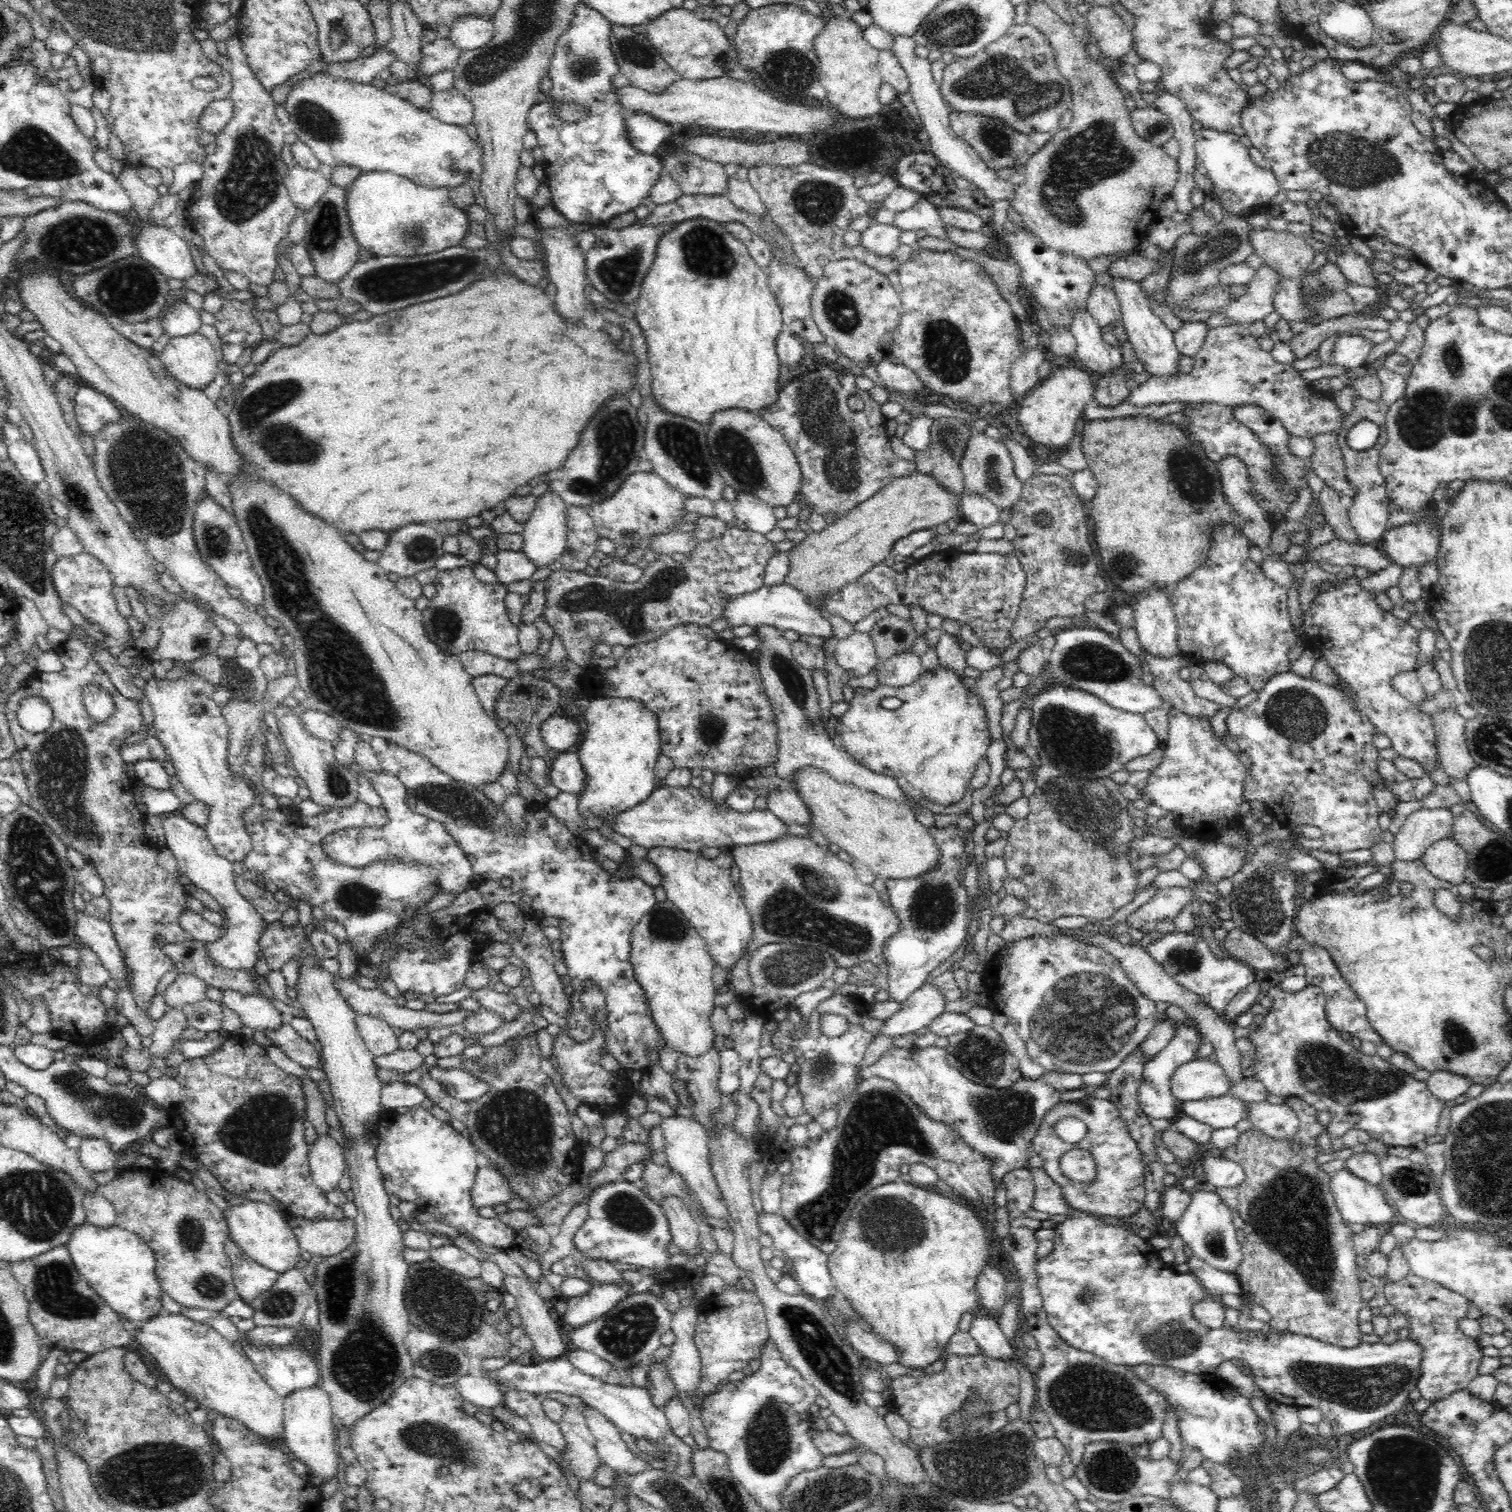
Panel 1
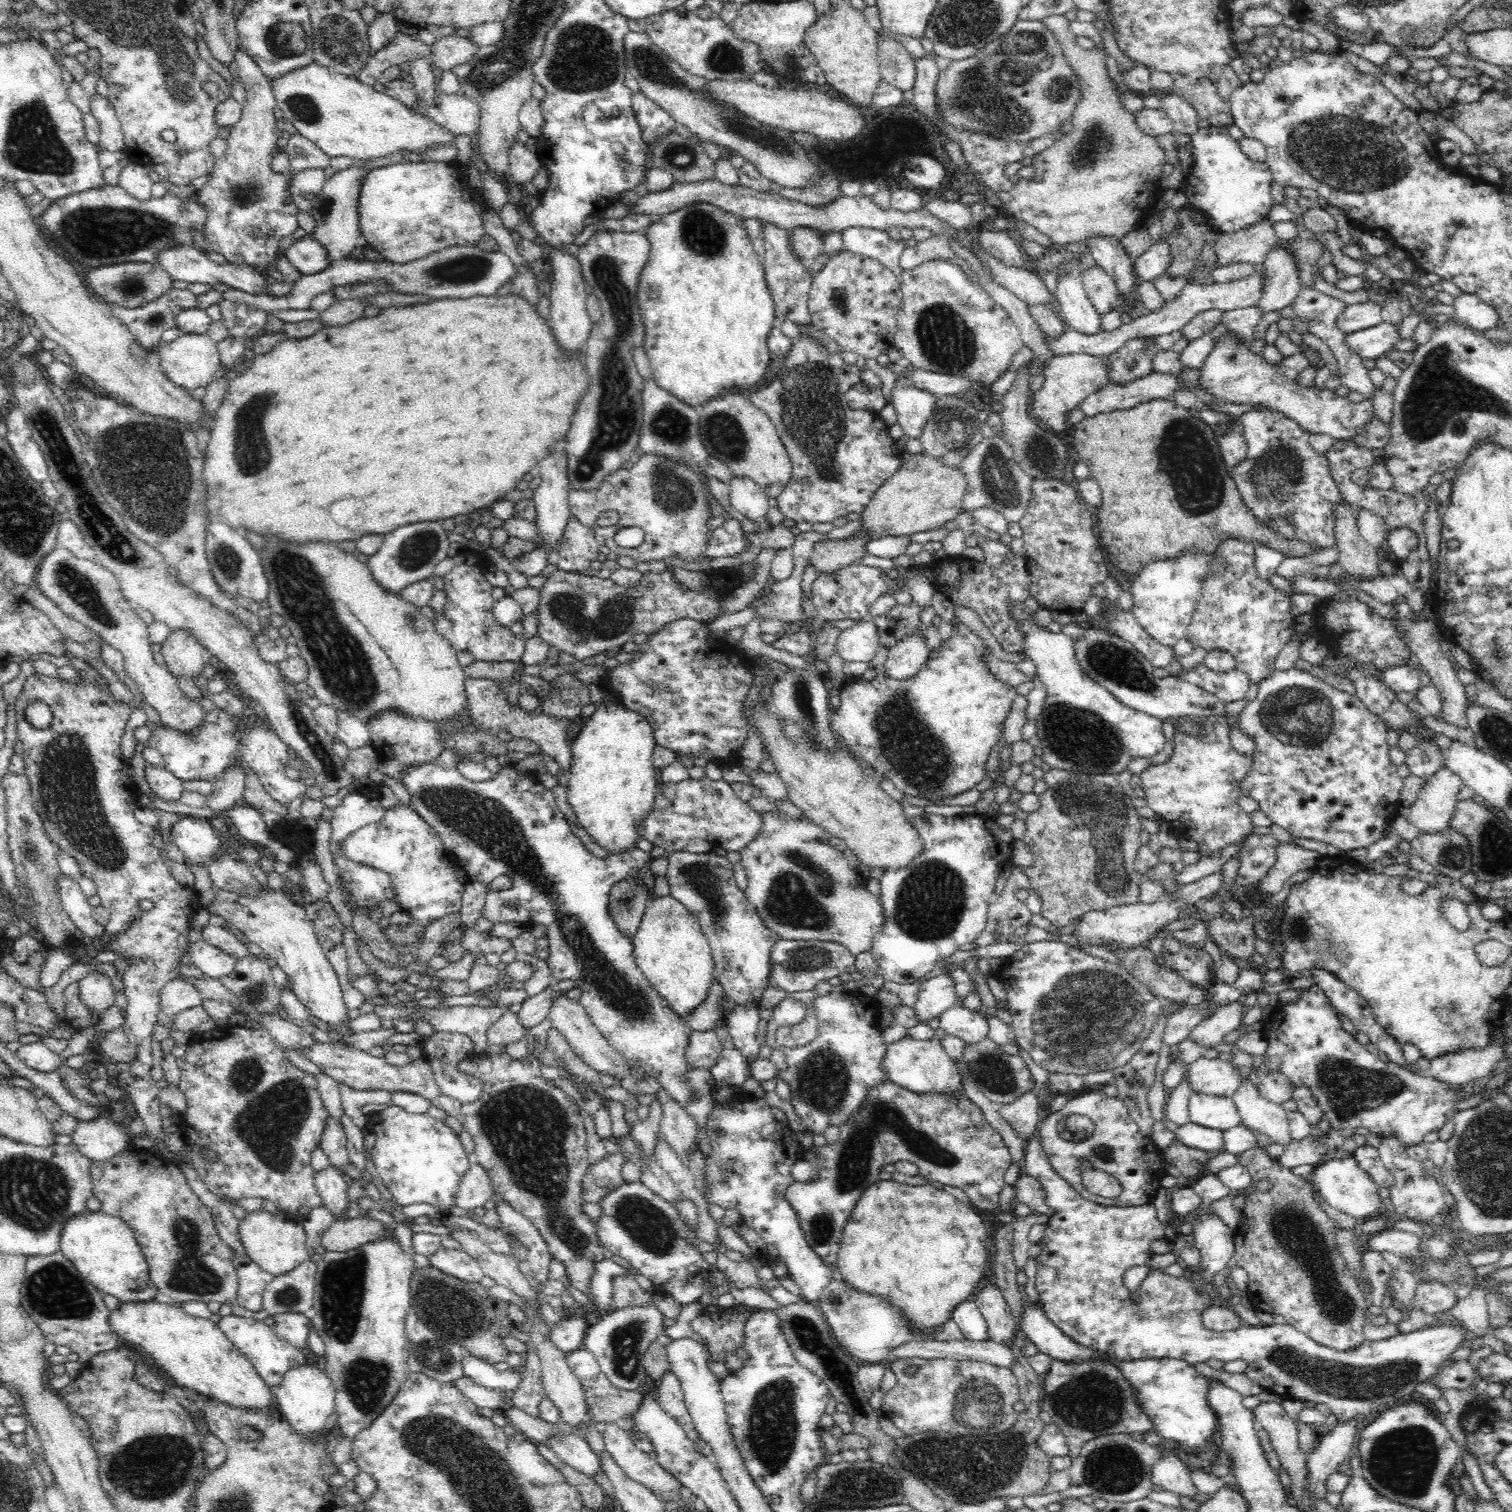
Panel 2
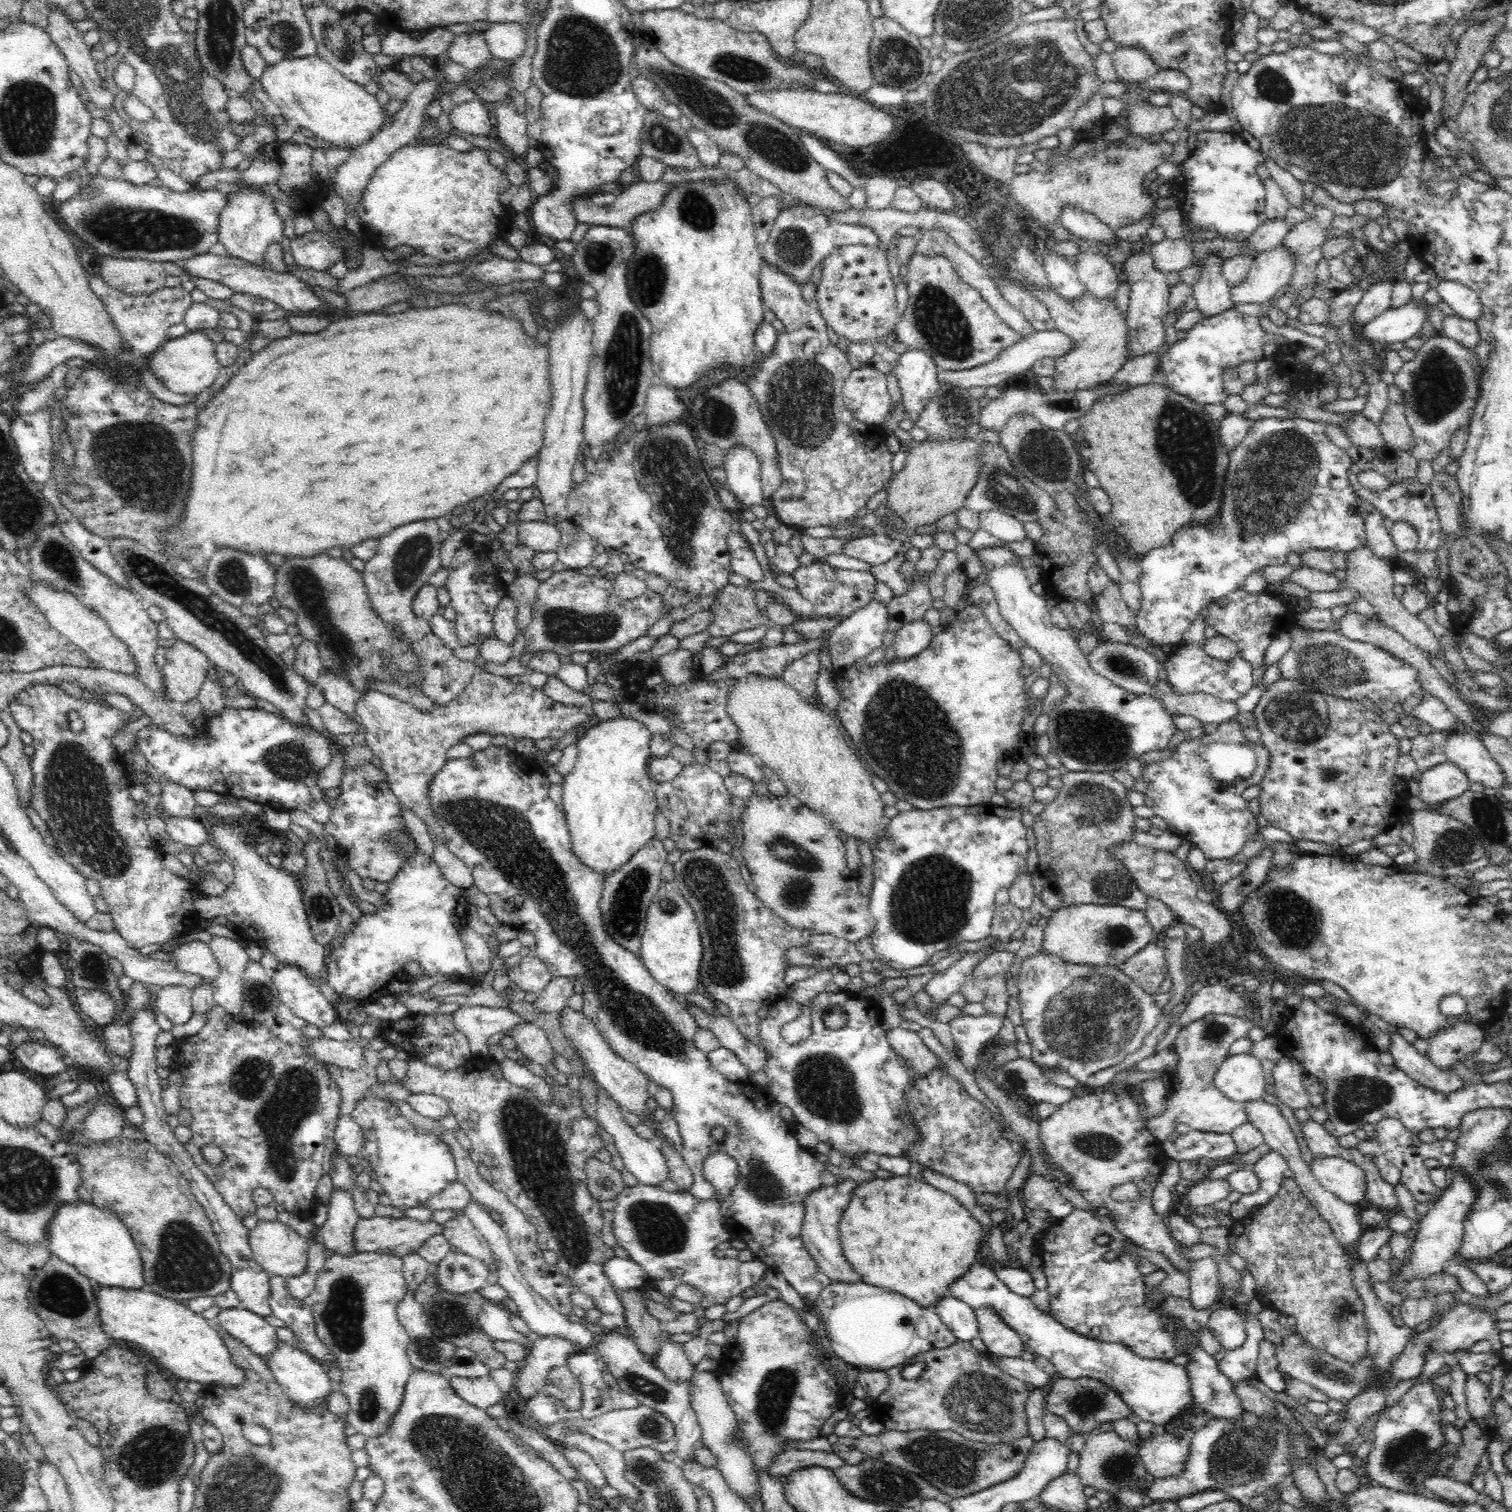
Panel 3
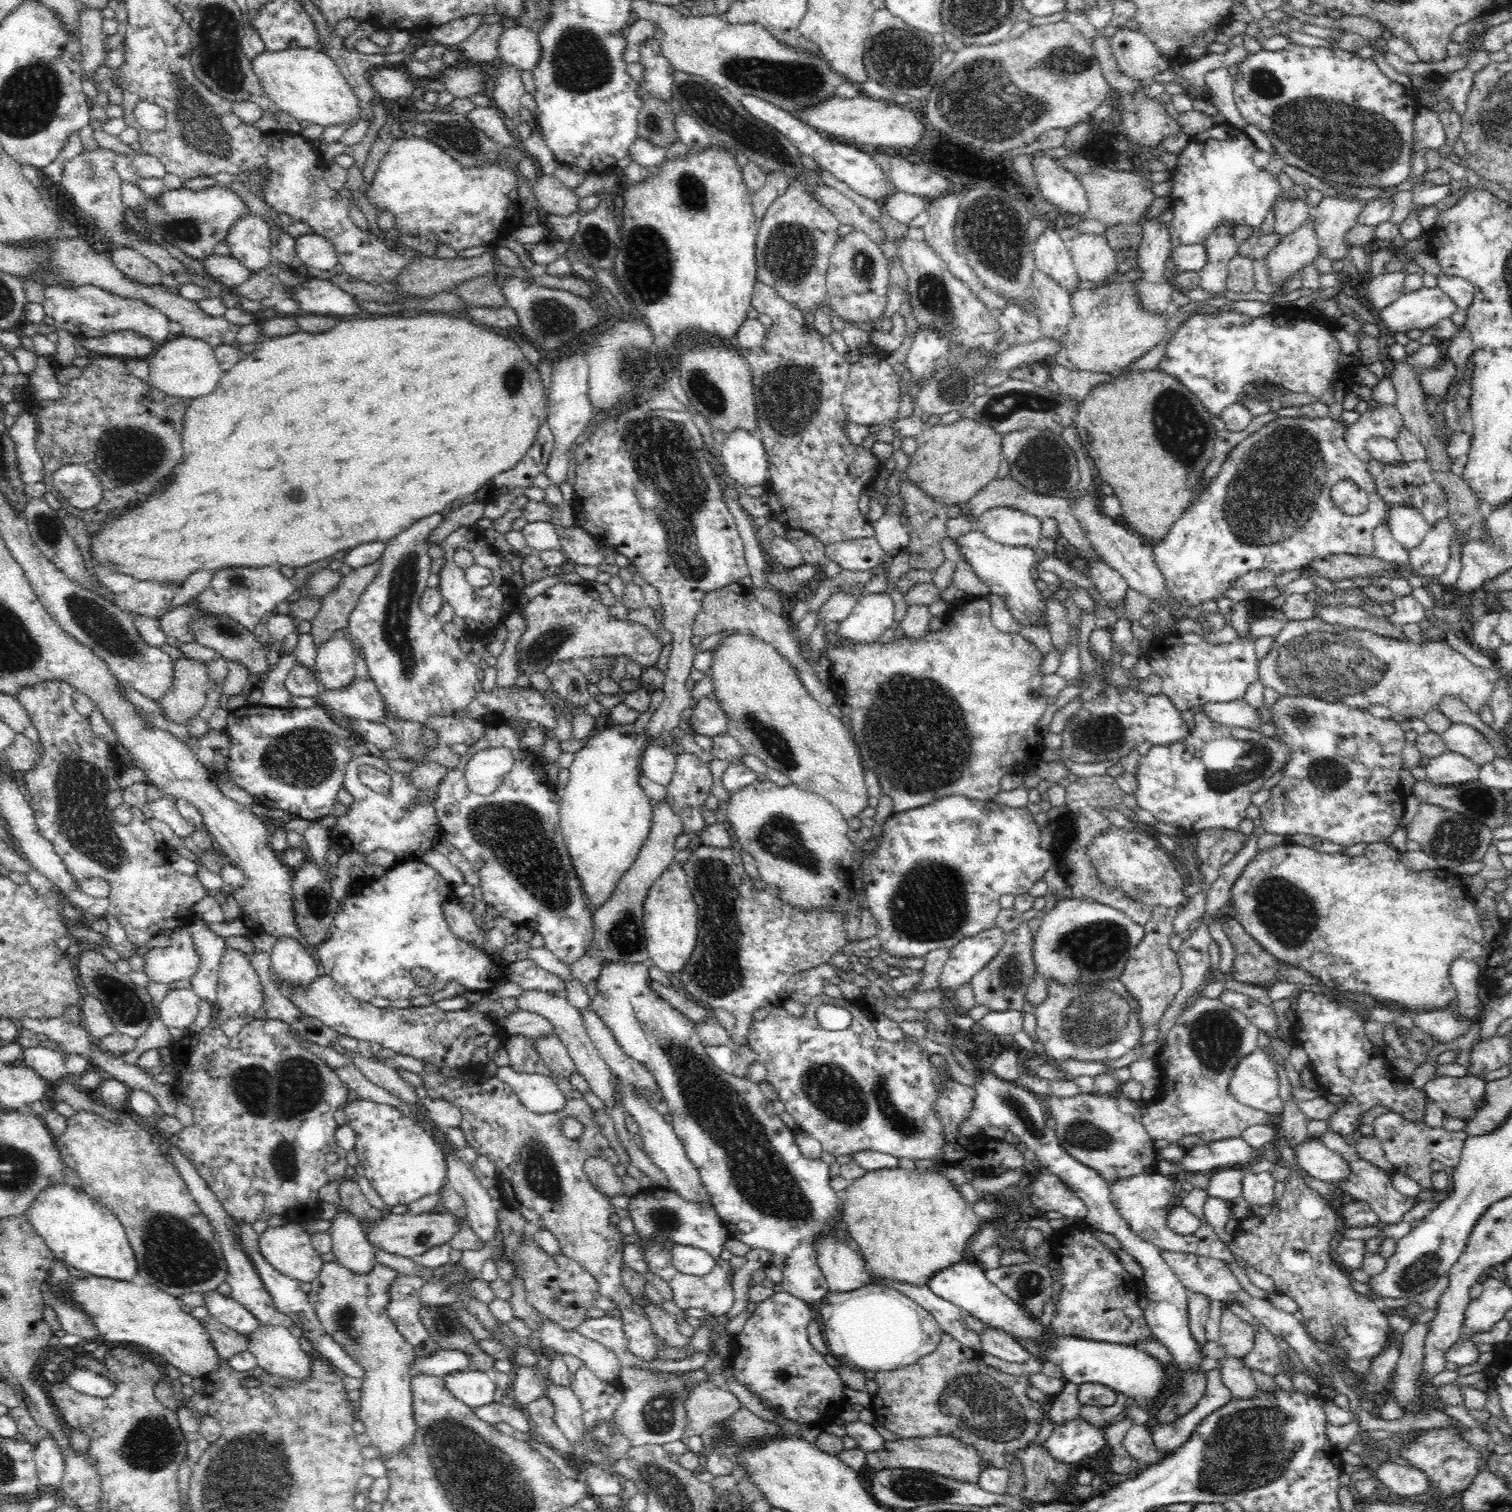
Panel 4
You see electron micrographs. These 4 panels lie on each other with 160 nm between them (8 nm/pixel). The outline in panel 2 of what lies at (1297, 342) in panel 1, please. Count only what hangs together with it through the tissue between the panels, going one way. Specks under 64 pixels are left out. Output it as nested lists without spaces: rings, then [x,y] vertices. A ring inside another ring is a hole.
[[[1368,299],[1364,303],[1348,305],[1346,310],[1338,317],[1336,324],[1348,334],[1366,330],[1383,321],[1381,317],[1382,309],[1383,307],[1374,302],[1374,299]]]

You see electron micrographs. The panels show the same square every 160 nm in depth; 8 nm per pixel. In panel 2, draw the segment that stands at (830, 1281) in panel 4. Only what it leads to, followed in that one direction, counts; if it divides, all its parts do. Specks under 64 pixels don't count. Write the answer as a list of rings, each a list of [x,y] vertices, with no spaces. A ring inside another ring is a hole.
[[[890,1080],[872,1086],[862,1104],[862,1108],[840,1126],[840,1138],[835,1144],[816,1147],[819,1161],[814,1162],[819,1171],[817,1177],[809,1181],[794,1181],[786,1188],[786,1201],[798,1214],[807,1243],[812,1250],[832,1269],[836,1269],[836,1260],[840,1248],[841,1234],[851,1212],[861,1194],[878,1181],[878,1174],[884,1164],[896,1161],[911,1162],[919,1168],[919,1174],[927,1180],[941,1185],[949,1184],[966,1192],[971,1204],[982,1210],[999,1208],[998,1198],[1004,1188],[1004,1174],[1012,1164],[1010,1150],[1002,1136],[986,1121],[984,1112],[964,1093],[942,1095],[938,1093],[916,1093],[898,1086]]]

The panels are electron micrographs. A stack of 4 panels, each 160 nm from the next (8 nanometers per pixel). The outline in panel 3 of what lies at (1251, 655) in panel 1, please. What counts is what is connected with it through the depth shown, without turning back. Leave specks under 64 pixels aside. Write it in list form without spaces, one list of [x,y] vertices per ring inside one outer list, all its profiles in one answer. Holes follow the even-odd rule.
[[[1243,583],[1238,590],[1215,599],[1214,602],[1200,610],[1200,614],[1205,619],[1205,624],[1212,625],[1217,634],[1230,638],[1237,645],[1238,655],[1254,668],[1262,666],[1266,650],[1274,638],[1280,632],[1286,631],[1290,624],[1294,624],[1292,618],[1288,616],[1288,614],[1294,613],[1294,609],[1285,595],[1274,595],[1266,591],[1248,594],[1248,591],[1243,589]],[[1286,616],[1288,616],[1288,624],[1284,626]]]

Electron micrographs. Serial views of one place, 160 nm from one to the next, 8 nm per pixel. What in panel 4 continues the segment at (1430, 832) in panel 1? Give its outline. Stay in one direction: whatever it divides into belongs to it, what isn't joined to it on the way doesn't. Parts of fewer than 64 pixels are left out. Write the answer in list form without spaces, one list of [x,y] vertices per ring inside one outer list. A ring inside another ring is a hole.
[[[1447,749],[1444,754],[1429,760],[1425,766],[1425,774],[1430,783],[1455,785],[1478,779],[1480,769],[1468,757]]]

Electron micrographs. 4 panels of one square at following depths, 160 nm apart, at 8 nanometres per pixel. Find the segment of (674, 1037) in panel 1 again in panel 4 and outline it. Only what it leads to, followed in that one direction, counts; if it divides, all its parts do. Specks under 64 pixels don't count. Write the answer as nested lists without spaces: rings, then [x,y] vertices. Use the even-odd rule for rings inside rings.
[[[674,862],[652,884],[644,902],[644,927],[648,937],[648,960],[666,972],[680,972],[689,961],[698,937],[697,903],[689,890],[683,865]]]

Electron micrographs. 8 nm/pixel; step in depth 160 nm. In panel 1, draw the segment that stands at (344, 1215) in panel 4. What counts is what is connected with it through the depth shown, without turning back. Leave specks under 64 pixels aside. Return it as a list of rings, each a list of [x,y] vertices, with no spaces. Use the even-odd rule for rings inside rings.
[[[319,1135],[316,1143],[308,1145],[308,1162],[314,1184],[328,1193],[338,1188],[344,1176],[346,1162],[344,1150],[329,1135]]]

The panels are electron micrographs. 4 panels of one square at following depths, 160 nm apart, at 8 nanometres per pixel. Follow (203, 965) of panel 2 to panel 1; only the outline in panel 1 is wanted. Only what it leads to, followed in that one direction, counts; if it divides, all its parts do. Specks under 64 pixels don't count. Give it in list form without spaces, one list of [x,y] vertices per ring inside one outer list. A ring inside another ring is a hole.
[[[179,812],[162,813],[159,817],[163,823],[166,847],[177,859],[179,870],[190,878],[193,885],[210,893],[224,908],[227,930],[217,942],[208,944],[208,958],[214,961],[215,966],[222,966],[228,970],[254,970],[257,955],[261,954],[260,936],[269,924],[258,915],[252,904],[238,893],[234,883],[233,864],[219,856],[212,842],[203,835],[202,829],[187,821]]]

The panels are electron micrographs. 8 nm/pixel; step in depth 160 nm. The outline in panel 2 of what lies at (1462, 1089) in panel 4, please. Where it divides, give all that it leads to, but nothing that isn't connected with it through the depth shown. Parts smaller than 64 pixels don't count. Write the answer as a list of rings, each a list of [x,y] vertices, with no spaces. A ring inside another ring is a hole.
[[[1312,968],[1310,971],[1314,985],[1317,985],[1326,994],[1336,1012],[1344,1014],[1353,1022],[1357,1032],[1367,1034],[1369,1042],[1374,1043],[1380,1051],[1386,1052],[1389,1060],[1394,1064],[1399,1064],[1407,1069],[1414,1068],[1414,1065],[1408,1064],[1404,1058],[1400,1043],[1388,1034],[1382,1025],[1378,1024],[1371,1007],[1364,998],[1343,984],[1331,972],[1321,968]]]

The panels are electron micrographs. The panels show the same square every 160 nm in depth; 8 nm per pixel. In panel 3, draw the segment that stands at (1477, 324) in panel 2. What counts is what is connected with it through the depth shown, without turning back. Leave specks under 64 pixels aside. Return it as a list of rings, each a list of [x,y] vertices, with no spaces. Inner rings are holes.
[[[1441,280],[1435,289],[1446,304],[1451,306],[1454,314],[1474,322],[1480,316],[1482,305],[1479,296],[1462,283]]]

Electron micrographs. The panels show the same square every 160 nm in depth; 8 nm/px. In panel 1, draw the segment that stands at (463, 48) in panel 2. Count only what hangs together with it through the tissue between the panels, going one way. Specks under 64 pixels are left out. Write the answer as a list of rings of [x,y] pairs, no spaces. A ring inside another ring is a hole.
[[[436,38],[434,42],[422,46],[418,69],[428,77],[436,72],[453,70],[461,53],[450,40]]]

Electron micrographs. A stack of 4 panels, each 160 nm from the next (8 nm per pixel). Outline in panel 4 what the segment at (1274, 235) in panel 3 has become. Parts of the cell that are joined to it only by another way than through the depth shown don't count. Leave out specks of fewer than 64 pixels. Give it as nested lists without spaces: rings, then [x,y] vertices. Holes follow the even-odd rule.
[[[1299,197],[1282,200],[1274,207],[1275,222],[1272,226],[1272,233],[1283,237],[1298,230],[1302,223],[1308,219],[1309,214],[1310,207],[1306,201]]]

